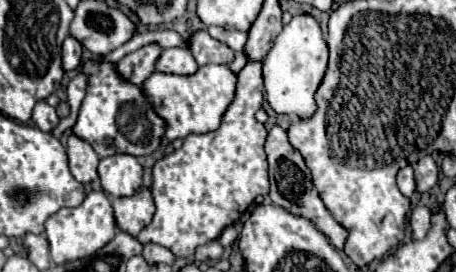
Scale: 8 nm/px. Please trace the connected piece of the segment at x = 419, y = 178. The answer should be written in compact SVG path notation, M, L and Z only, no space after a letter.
M431 156L421 158L417 162L417 168L415 168L417 192L427 192L429 188L433 188L437 184L437 176L439 176L439 168L437 168L435 160Z

